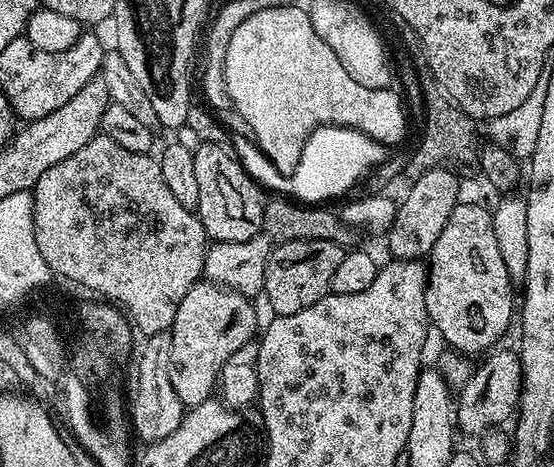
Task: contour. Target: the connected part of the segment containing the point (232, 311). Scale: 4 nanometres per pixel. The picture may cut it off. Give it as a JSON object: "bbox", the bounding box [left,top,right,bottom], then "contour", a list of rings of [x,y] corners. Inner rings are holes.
{"bbox":[165,279,256,406],"contour":[[[200,279],[189,295],[181,299],[169,330],[171,347],[165,361],[169,366],[173,391],[177,391],[177,399],[181,399],[183,406],[199,405],[208,400],[218,386],[219,373],[229,355],[256,336],[255,309],[251,305],[254,304],[237,291],[214,285],[206,279]]]}

